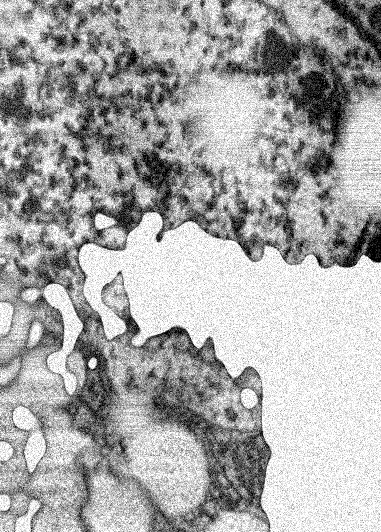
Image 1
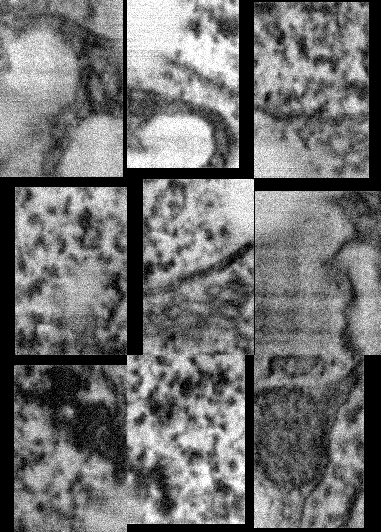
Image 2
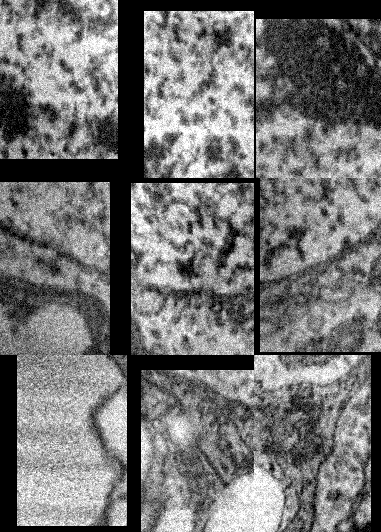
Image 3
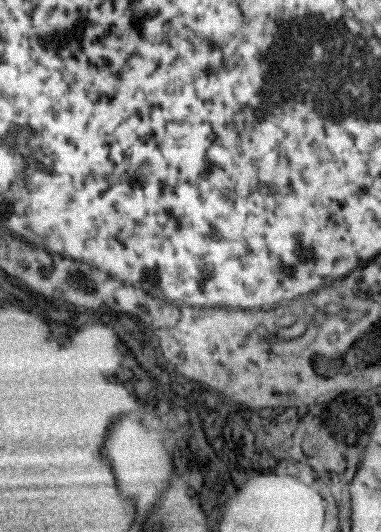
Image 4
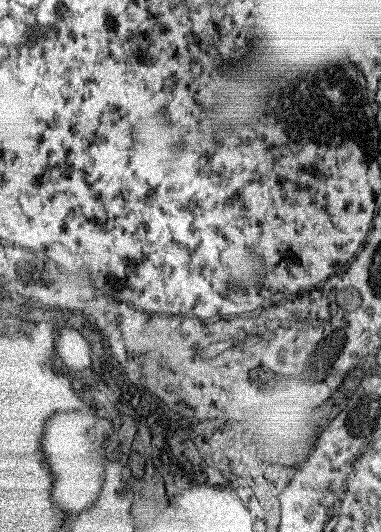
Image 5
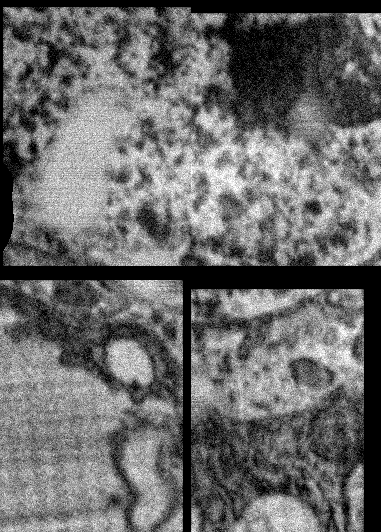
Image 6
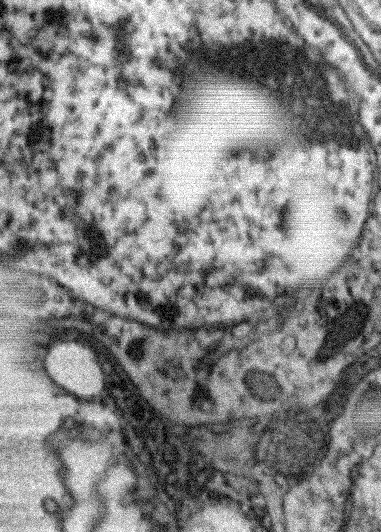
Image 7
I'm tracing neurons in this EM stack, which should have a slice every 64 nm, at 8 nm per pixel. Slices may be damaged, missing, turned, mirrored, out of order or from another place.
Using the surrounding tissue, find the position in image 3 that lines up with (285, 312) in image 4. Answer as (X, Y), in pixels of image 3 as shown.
(270, 294)

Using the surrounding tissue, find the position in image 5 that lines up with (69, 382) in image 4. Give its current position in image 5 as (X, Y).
(12, 376)

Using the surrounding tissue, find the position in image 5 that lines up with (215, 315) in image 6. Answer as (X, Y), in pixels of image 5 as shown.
(176, 306)

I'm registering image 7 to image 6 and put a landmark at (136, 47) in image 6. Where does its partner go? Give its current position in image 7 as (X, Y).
(93, 62)

